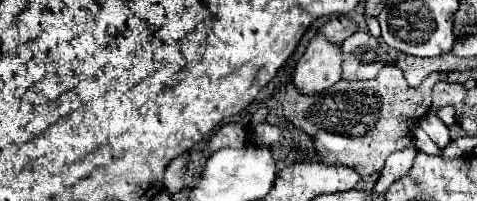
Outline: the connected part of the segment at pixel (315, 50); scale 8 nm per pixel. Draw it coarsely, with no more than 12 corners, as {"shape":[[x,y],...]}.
{"shape":[[315,35],[293,85],[317,95],[341,79],[339,47]]}

